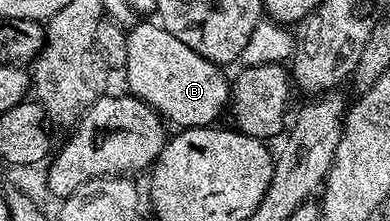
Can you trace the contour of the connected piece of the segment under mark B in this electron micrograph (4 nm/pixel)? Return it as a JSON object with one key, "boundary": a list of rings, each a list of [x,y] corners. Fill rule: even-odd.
{"boundary":[[[139,22],[133,28],[127,31],[128,38],[128,58],[124,75],[126,75],[126,84],[129,95],[134,96],[138,100],[143,100],[148,106],[155,108],[162,117],[163,121],[169,122],[175,129],[184,128],[209,128],[217,125],[218,120],[227,111],[230,103],[230,85],[231,81],[226,80],[226,76],[221,67],[212,62],[208,62],[208,58],[200,58],[200,54],[196,54],[196,50],[192,50],[192,46],[184,46],[184,42],[180,42],[180,38],[176,38],[176,34],[172,34],[161,23],[145,24]]]}

